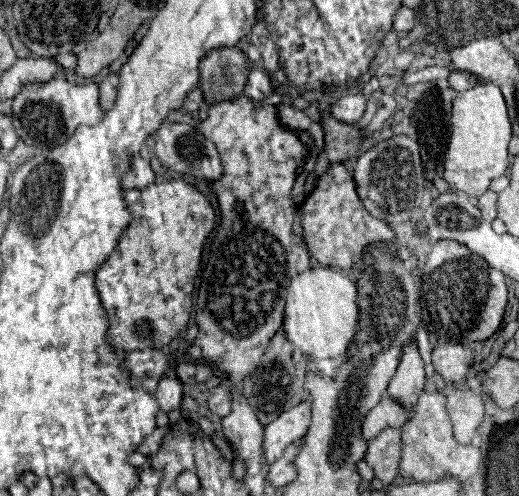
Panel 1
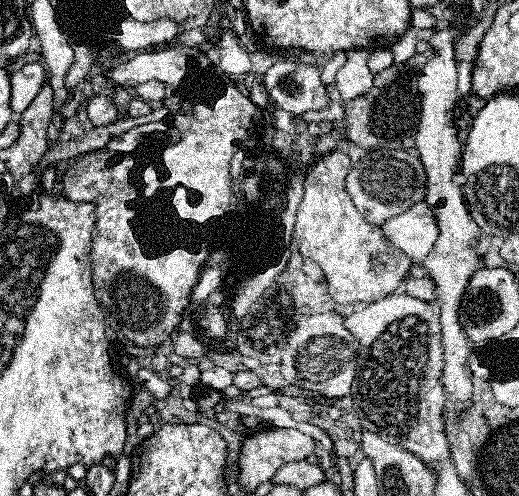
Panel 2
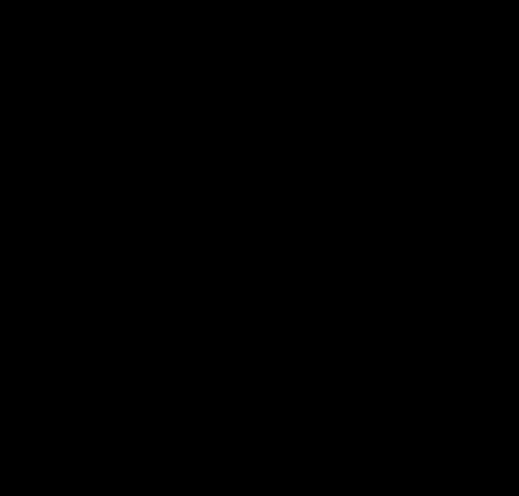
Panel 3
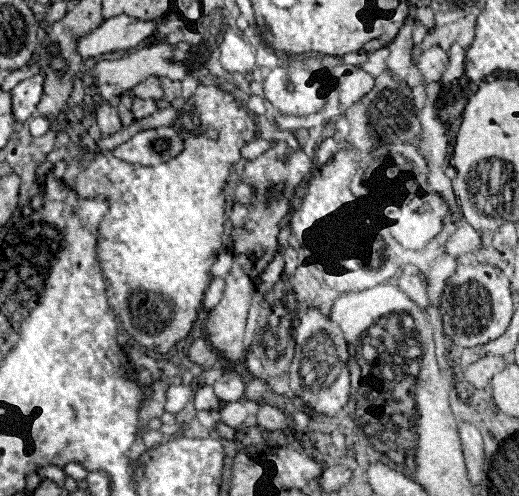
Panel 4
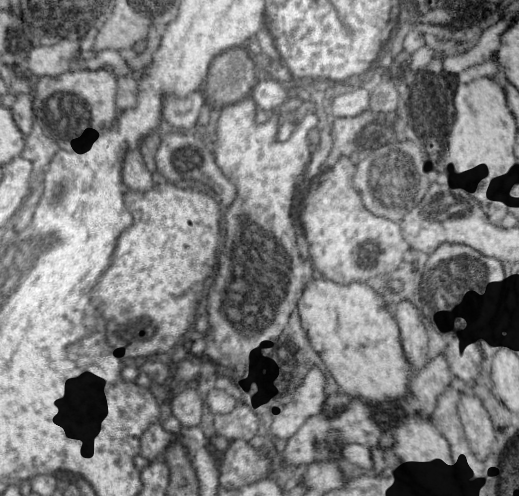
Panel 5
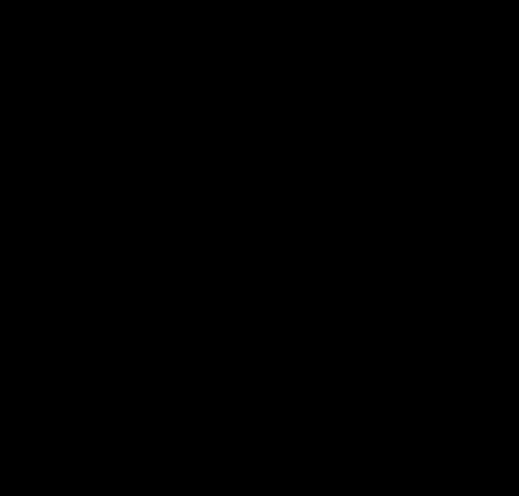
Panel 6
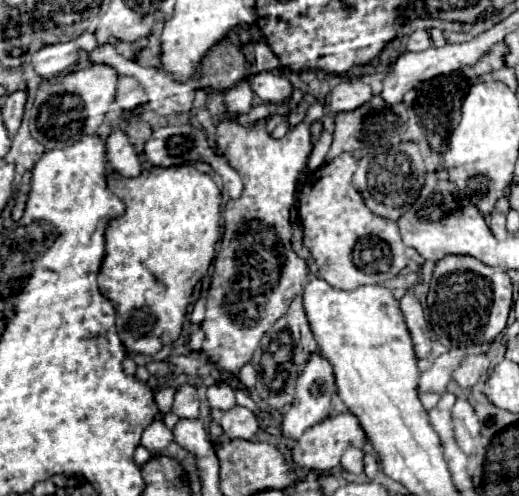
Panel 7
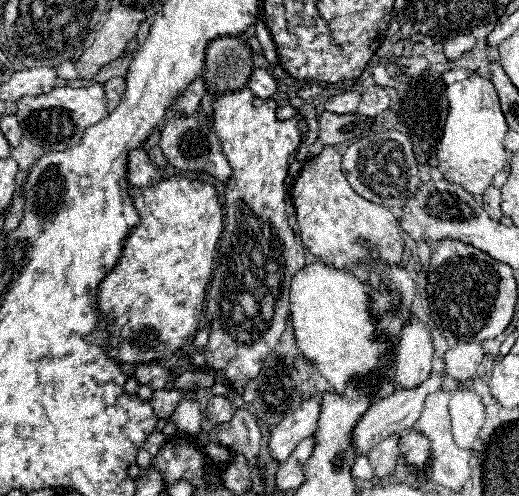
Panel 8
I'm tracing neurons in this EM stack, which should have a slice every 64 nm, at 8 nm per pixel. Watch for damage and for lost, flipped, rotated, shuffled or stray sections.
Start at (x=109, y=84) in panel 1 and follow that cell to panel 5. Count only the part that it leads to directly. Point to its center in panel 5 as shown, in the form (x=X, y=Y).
(x=126, y=98)

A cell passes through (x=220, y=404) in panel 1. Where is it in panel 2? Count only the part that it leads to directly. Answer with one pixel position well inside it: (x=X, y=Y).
(x=217, y=379)

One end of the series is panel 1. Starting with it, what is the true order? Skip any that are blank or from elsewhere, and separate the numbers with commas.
1, 8, 5, 7, 4, 2

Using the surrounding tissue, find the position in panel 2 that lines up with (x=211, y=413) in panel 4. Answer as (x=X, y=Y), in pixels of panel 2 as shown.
(x=200, y=402)

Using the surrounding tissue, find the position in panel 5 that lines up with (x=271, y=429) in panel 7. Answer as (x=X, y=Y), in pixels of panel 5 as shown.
(x=271, y=424)

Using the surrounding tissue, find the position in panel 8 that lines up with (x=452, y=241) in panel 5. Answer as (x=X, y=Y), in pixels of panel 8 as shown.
(x=457, y=242)

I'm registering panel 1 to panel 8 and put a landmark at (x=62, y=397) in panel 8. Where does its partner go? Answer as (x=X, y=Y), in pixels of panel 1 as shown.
(x=71, y=384)

